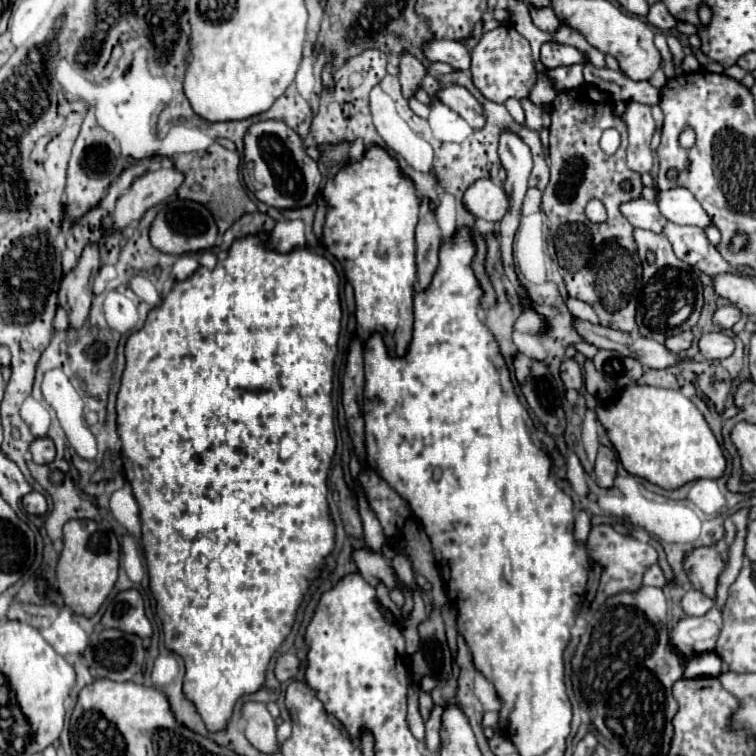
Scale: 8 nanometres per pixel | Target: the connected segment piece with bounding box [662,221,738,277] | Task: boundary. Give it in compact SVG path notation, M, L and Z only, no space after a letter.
M668 221L662 231L668 241L674 247L674 253L684 263L704 271L706 275L714 277L718 273L738 273L734 267L730 267L718 253L714 245L708 243L704 229L700 227L688 227L688 225L676 225Z

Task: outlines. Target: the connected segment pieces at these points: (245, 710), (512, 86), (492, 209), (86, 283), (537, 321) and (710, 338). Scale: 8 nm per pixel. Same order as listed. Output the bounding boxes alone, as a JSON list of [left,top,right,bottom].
[[242,701,278,753],[470,25,536,103],[462,179,508,223],[58,243,100,329],[514,307,546,333],[698,331,734,359]]

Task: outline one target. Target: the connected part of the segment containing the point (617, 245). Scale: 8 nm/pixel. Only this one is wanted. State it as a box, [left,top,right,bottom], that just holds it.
[542,85,642,333]

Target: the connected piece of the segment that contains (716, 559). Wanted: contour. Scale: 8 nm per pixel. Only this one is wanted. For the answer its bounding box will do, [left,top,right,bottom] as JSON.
[684,547,724,597]

